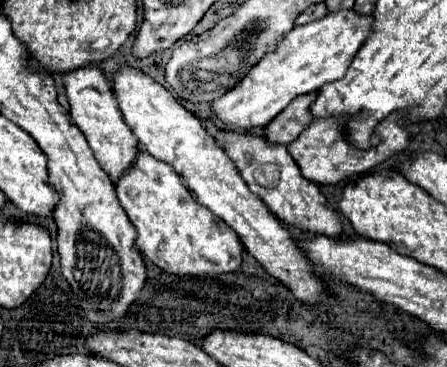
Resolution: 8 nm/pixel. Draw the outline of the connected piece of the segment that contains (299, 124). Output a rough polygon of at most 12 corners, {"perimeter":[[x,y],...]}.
{"perimeter":[[316,92],[294,98],[264,128],[268,144],[290,144],[312,122]]}

